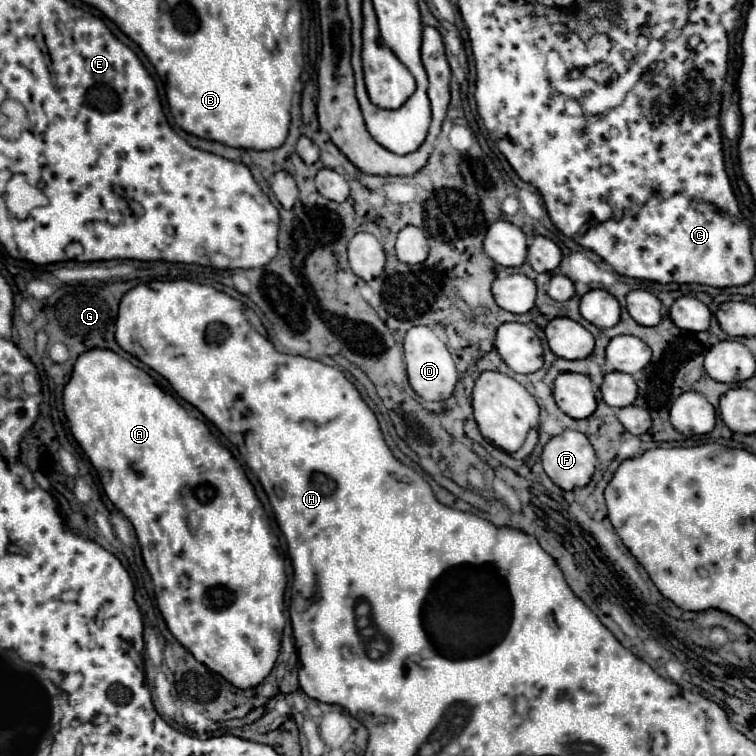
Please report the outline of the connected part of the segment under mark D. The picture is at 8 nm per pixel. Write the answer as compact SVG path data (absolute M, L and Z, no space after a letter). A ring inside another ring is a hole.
M411 327L405 335L405 363L409 383L425 401L445 401L453 395L457 383L457 369L453 359L447 359L447 345L429 327Z

